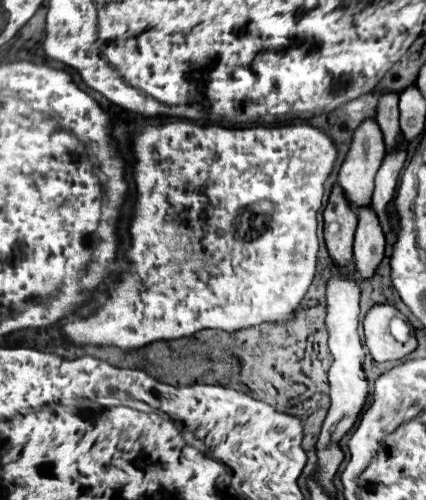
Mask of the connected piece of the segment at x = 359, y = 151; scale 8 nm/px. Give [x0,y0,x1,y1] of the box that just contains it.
[338,119,386,209]

